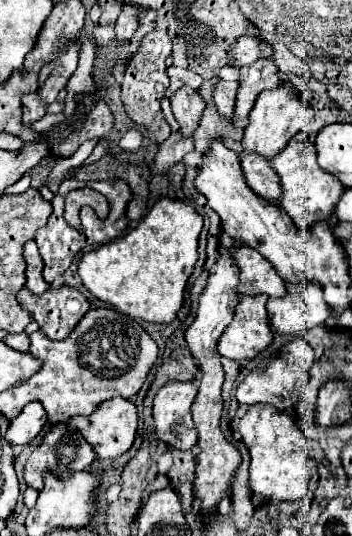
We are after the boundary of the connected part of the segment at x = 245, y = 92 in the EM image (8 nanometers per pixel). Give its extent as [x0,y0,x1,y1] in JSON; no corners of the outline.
[235,60,281,120]

